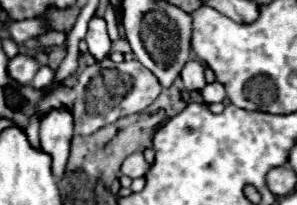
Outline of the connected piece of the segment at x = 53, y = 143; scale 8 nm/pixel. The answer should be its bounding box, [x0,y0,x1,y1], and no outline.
[40,108,72,178]

